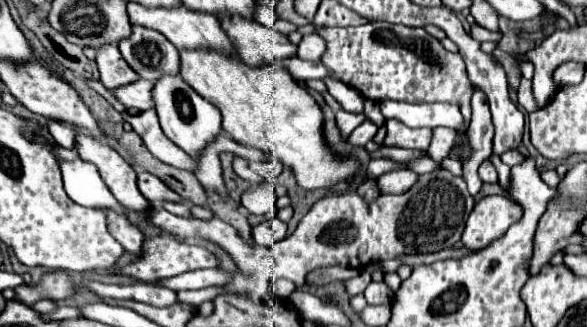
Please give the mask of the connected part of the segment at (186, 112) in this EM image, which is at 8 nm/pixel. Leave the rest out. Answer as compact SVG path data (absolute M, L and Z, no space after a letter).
M165 75L155 83L153 89L153 99L155 99L155 109L161 121L163 133L177 145L181 147L187 155L197 159L203 149L213 143L221 135L221 113L215 105L205 101L201 95L197 95L183 79L181 75Z

